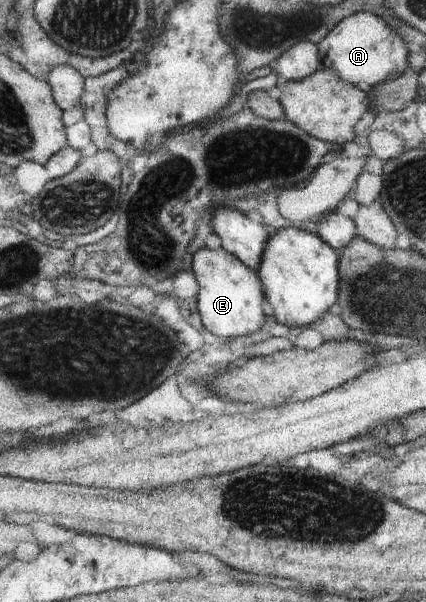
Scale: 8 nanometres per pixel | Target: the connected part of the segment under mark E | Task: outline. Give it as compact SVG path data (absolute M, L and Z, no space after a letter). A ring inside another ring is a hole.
M199 248L194 255L192 267L200 285L198 310L205 329L213 335L225 338L245 338L261 331L268 318L263 306L267 296L257 271L253 271L236 255L223 248Z

